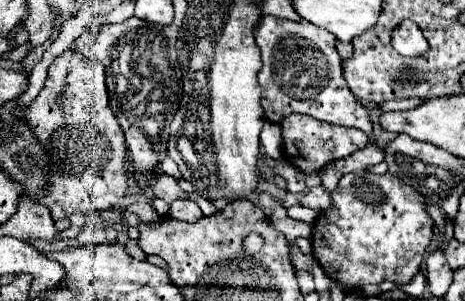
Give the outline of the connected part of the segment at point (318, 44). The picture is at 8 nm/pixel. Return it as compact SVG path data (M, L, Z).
M262 16L256 30L256 42L262 52L264 68L258 74L262 86L262 108L268 122L280 124L284 116L298 112L316 120L358 128L368 136L368 142L378 146L372 134L372 122L368 110L352 96L342 76L342 60L336 52L336 36L314 24L290 22L274 16Z

